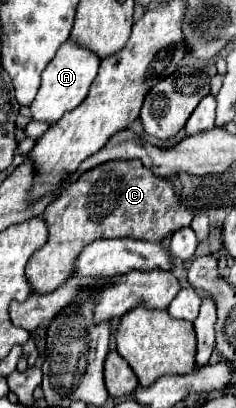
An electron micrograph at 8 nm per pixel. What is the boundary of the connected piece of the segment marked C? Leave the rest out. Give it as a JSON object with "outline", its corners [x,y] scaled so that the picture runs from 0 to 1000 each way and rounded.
{"outline":[[[462,395],[335,429],[233,493],[182,517],[208,556],[199,596],[157,610],[106,659],[106,679],[157,723],[233,713],[318,664],[318,640],[360,600],[411,586],[564,581],[682,591],[742,566],[801,556],[818,537],[809,502],[750,483],[716,439],[665,434],[597,395]]]}

